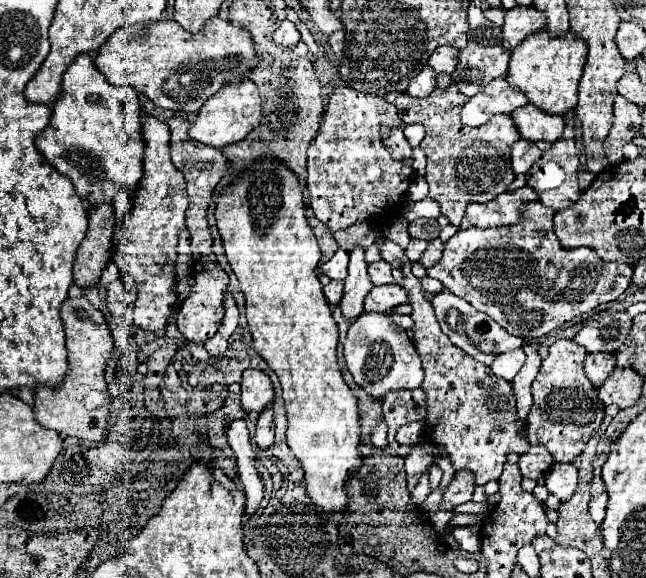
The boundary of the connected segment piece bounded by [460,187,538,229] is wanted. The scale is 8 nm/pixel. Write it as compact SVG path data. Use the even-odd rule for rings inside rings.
M520 187L506 191L488 203L472 203L466 209L466 215L460 223L460 229L468 227L502 227L514 225L520 221L520 213L526 203L536 201L538 195L530 187Z

